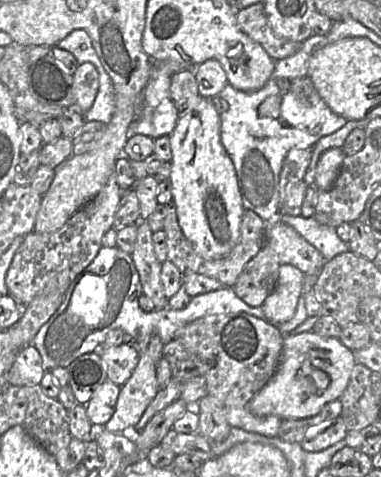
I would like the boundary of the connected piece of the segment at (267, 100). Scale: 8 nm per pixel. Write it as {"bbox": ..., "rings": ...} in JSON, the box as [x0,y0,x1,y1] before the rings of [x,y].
{"bbox":[211,76,348,224],"rings":[[[307,76],[303,77],[287,77],[287,78],[271,78],[265,86],[261,89],[246,92],[241,91],[239,89],[234,88],[230,83],[228,83],[225,88],[215,97],[211,98],[211,101],[215,108],[217,109],[220,115],[220,135],[221,142],[231,158],[237,176],[237,181],[241,193],[242,204],[245,210],[251,210],[259,215],[266,223],[270,224],[274,222],[277,215],[279,214],[279,182],[280,182],[280,173],[282,170],[283,162],[287,156],[287,153],[294,147],[310,147],[315,146],[315,144],[324,136],[330,135],[340,128],[342,128],[348,120],[346,120],[343,116],[333,112],[330,107],[326,104],[326,102],[319,95],[316,90],[311,78]]]}

